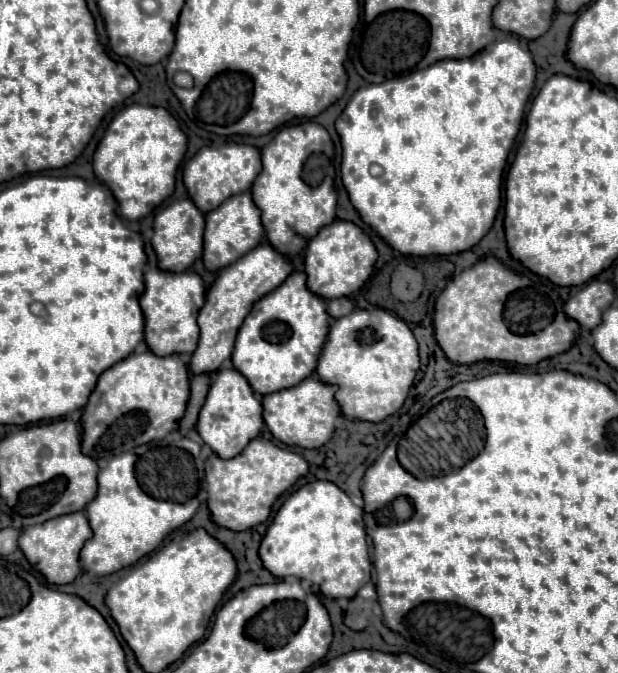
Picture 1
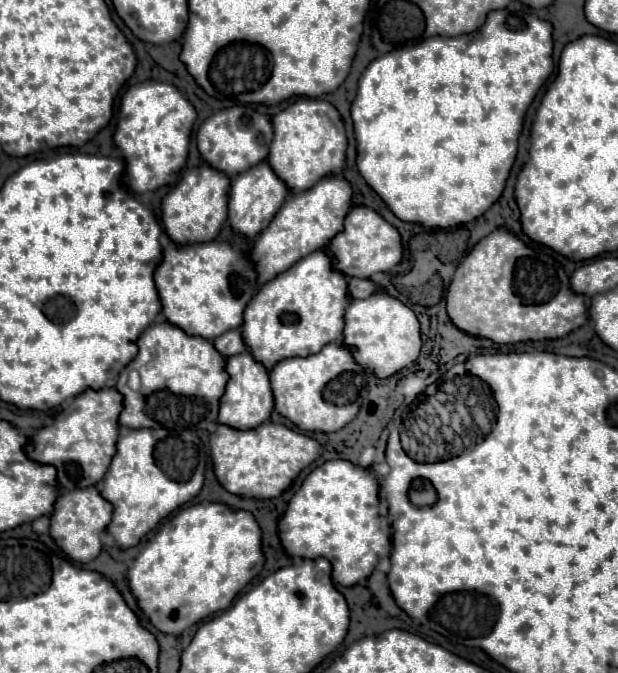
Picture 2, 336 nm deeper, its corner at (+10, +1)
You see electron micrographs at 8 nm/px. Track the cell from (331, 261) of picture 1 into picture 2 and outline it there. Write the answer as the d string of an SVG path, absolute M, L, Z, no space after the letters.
M354 206L344 220L344 230L330 242L330 252L334 256L334 268L346 276L370 278L376 272L388 272L402 260L402 238L396 226L386 222L376 210L366 206Z

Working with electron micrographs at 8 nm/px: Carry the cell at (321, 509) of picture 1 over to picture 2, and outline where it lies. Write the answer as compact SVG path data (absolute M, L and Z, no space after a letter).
M328 460L306 476L278 522L278 534L290 556L328 558L334 568L332 578L340 586L366 580L378 560L392 550L390 524L380 514L378 478L348 460Z

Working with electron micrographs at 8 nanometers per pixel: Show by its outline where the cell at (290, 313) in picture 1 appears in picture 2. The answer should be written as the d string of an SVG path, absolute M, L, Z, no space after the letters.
M322 248L266 282L246 306L240 330L252 356L272 370L278 360L310 356L320 352L322 346L340 340L348 302L350 294L346 288L346 276L332 268L332 254Z

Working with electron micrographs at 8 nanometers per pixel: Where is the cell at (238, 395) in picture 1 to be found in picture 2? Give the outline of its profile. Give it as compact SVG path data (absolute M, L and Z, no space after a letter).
M246 350L242 354L230 356L226 362L226 370L230 374L226 392L220 400L220 412L218 412L218 422L228 424L232 428L256 428L262 422L270 420L270 414L274 410L274 396L272 396L272 388L270 388L270 378L268 378L268 370L254 360L254 356Z

